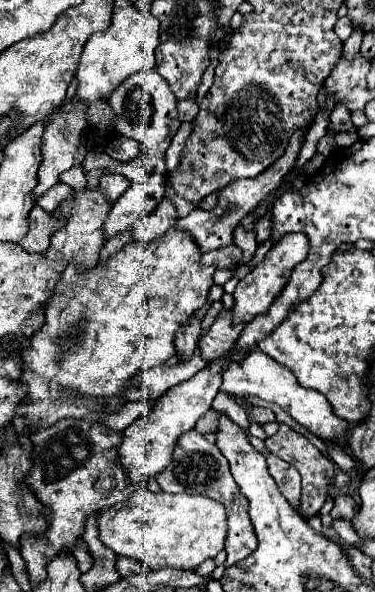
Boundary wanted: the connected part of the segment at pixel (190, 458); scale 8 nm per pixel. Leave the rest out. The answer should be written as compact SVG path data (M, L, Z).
M187 431L183 437L179 437L179 445L175 447L173 461L167 465L167 469L157 477L157 483L167 493L199 493L205 497L211 497L225 505L227 509L227 521L229 521L229 533L225 541L225 569L231 565L243 561L251 555L251 551L257 547L257 537L253 531L253 523L249 517L249 499L239 491L239 485L231 477L229 461L223 457L223 453L217 449L215 443L209 443L203 435L197 431Z

